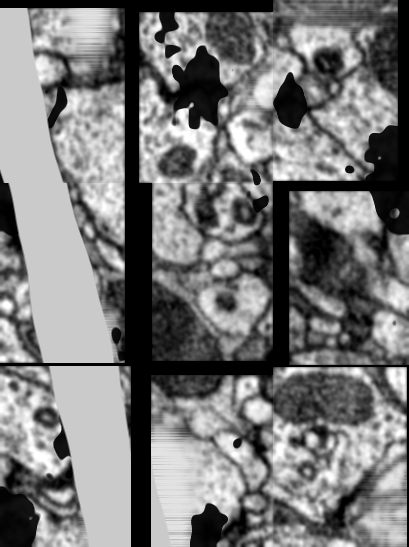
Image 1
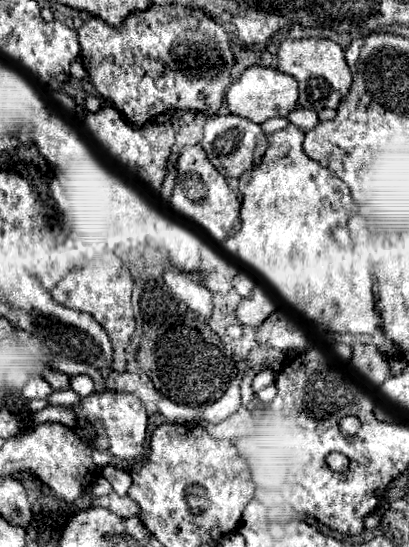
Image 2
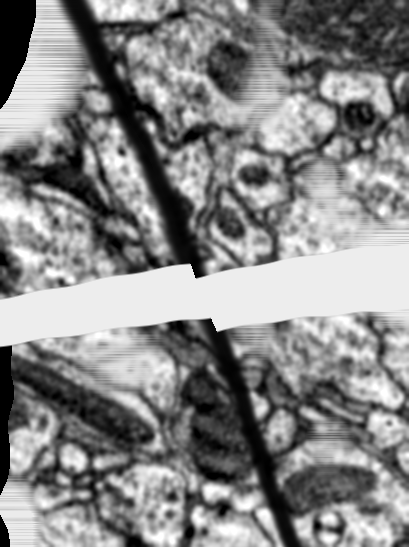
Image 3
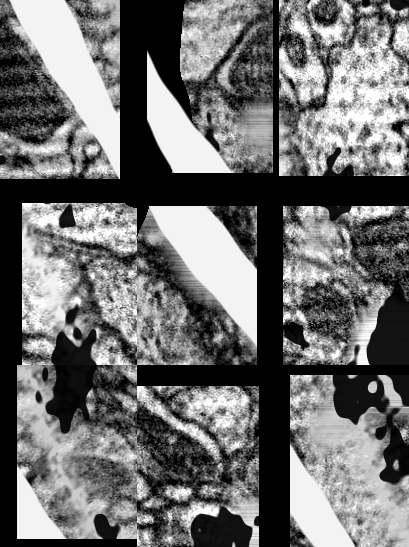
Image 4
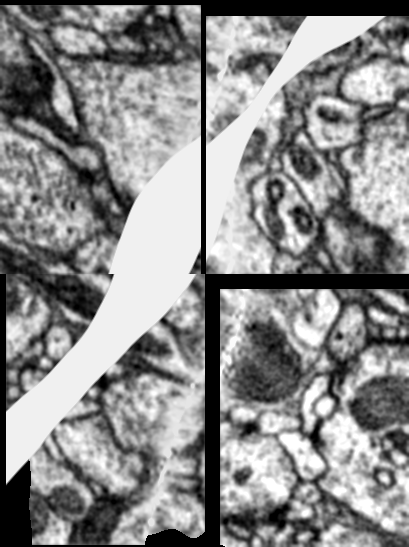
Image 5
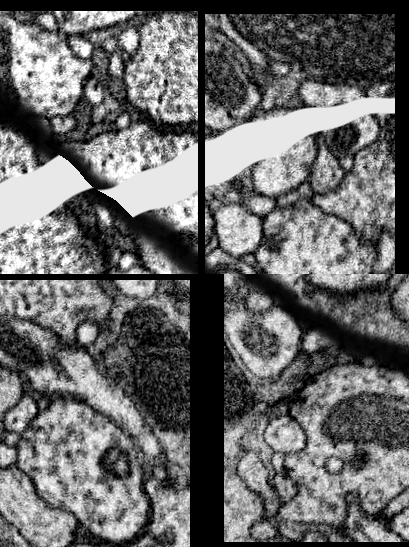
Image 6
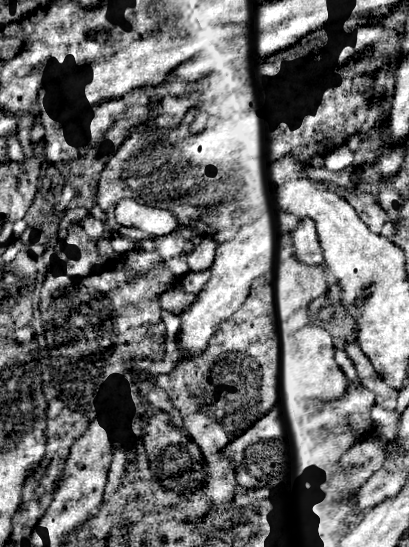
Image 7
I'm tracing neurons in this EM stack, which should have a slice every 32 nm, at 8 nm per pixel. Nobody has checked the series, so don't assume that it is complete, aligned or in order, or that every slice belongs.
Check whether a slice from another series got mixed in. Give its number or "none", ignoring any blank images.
7

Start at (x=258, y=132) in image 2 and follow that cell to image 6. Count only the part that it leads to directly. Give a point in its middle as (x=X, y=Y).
(x=242, y=233)

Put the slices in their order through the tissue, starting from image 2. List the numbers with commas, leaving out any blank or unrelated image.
2, 4, 3, 5, 1, 6

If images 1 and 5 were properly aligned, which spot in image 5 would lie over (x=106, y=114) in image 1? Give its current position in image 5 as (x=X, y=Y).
(x=151, y=91)

